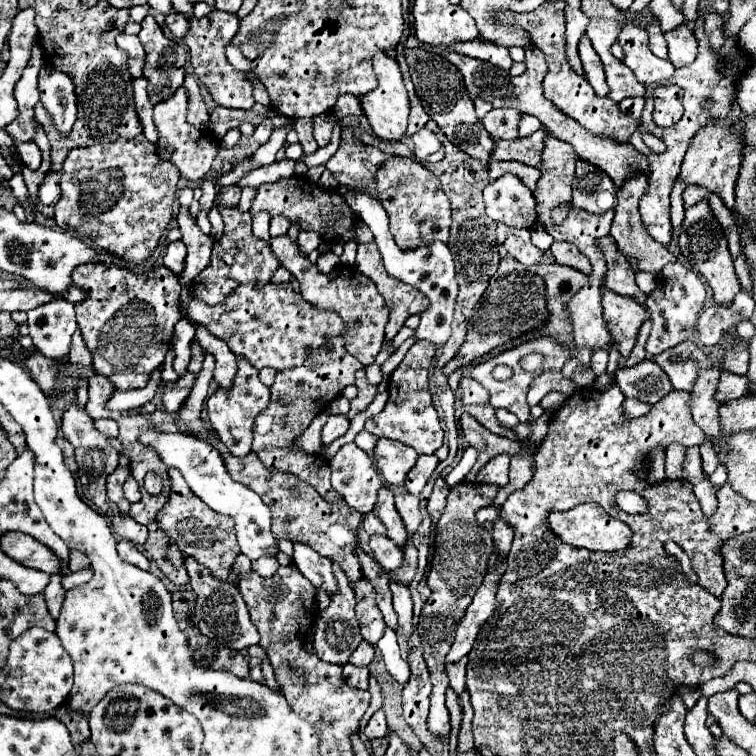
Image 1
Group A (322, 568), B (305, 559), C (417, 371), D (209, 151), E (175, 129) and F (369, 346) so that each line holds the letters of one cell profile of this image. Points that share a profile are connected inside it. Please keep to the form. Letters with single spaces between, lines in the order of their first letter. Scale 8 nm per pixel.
A B
C
D E
F

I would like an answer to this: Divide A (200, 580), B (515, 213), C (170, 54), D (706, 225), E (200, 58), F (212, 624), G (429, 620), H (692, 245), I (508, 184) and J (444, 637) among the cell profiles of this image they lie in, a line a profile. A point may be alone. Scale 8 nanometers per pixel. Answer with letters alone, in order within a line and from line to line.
A F
B I
C
D H
E
G J

